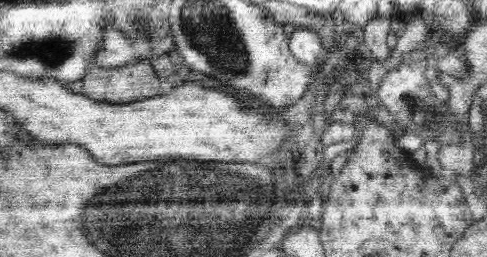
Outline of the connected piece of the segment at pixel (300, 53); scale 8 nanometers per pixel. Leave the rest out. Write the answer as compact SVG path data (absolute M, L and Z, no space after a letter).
M298 28L290 35L289 50L297 62L305 65L319 64L326 53L319 35L308 28Z

